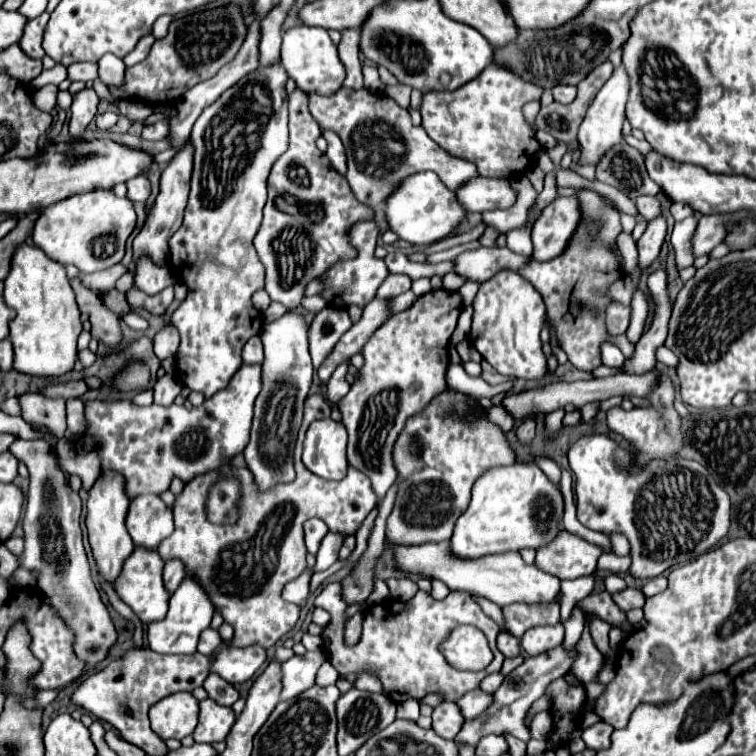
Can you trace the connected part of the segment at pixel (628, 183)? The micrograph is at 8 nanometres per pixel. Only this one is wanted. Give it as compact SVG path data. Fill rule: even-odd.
M626 142L616 144L598 164L596 178L604 184L610 184L624 192L630 200L636 200L642 194L656 196L660 186L650 180L644 158L638 150L630 148Z

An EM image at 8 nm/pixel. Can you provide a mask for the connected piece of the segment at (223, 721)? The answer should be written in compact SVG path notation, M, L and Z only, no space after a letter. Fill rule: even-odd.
M206 698L200 702L200 722L192 736L196 742L206 742L206 744L222 742L228 736L234 718L236 716L232 708L220 706L210 698Z

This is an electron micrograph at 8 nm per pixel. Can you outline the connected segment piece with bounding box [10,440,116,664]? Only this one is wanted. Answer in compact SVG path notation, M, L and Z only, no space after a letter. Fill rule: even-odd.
M16 440L10 444L10 452L28 466L30 490L24 514L24 554L20 566L38 570L38 590L44 602L50 604L74 630L74 652L86 664L102 662L110 646L116 642L116 630L108 616L106 606L92 582L86 552L82 546L80 530L80 496L68 486L68 474L62 472L50 454L50 446L44 440Z

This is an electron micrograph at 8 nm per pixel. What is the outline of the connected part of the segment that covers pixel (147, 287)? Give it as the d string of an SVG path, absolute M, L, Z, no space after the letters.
M142 256L134 260L134 286L146 294L158 294L176 284L176 276L168 266L158 266Z

